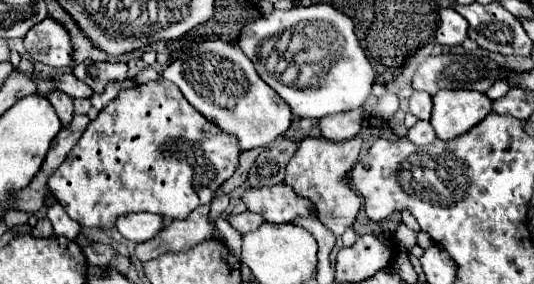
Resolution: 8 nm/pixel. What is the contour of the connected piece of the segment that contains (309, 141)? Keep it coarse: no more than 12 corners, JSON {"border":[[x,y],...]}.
{"border":[[306,137],[286,185],[340,237],[360,209],[348,187],[360,137]]}

